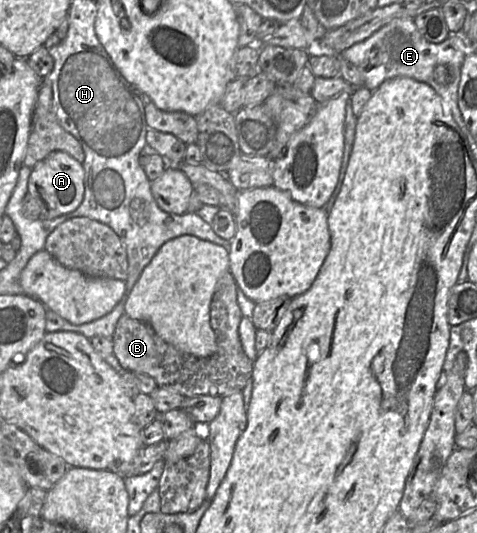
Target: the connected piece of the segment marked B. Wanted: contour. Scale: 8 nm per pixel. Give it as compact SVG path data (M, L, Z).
M227 271L218 279L210 304L210 324L217 343L217 350L212 356L199 358L184 353L160 338L150 325L126 314L118 320L111 338L113 355L124 370L146 374L155 380L158 387L185 398L199 395L226 397L241 392L252 376L254 361L245 354L239 338L238 329L242 318L237 301L237 284Z

